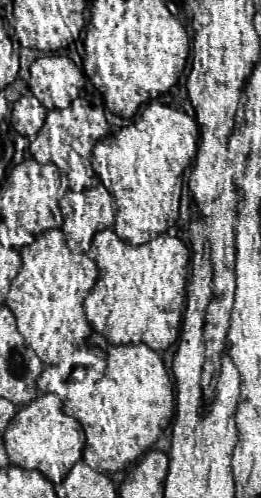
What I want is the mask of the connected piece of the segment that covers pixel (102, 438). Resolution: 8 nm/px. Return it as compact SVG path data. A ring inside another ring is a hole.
M95 334L87 340L93 364L83 364L83 378L71 382L69 396L63 402L67 416L75 416L87 436L83 460L97 472L119 472L125 464L143 456L149 446L169 426L175 408L173 382L159 354L147 344L113 346L103 336ZM97 358L105 360L105 366L97 366Z

